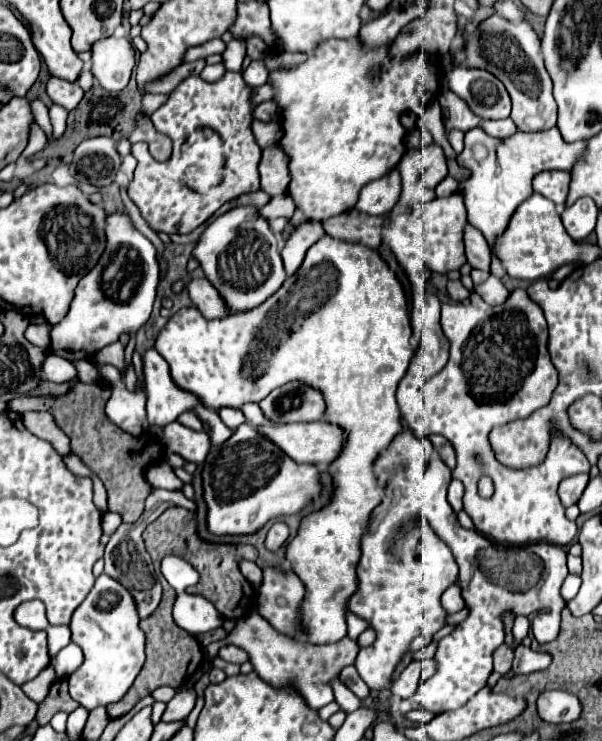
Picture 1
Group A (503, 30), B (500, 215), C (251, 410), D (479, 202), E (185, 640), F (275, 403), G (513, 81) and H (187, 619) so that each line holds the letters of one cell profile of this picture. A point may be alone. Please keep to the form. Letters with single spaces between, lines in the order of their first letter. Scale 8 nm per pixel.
A G
B D
C
E
F
H

